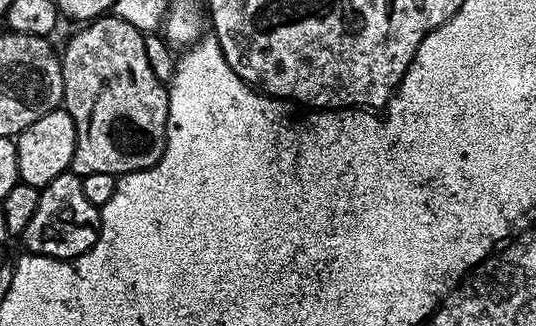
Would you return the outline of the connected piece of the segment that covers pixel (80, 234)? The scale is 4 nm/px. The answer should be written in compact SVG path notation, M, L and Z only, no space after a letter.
M68 169L53 177L47 187L42 188L37 209L29 225L25 225L21 236L26 250L32 255L44 255L54 259L76 259L81 253L93 249L99 236L100 208L89 205L83 188L83 176Z

